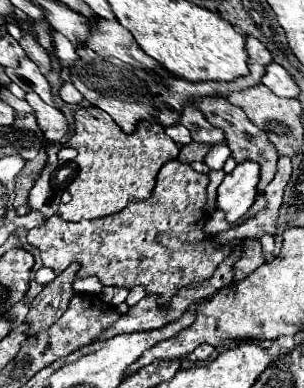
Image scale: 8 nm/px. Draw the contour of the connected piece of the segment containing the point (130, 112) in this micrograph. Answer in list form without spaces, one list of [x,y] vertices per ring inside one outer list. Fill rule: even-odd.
[[[246,37],[246,51],[249,56],[248,66],[250,72],[242,79],[234,79],[232,83],[190,83],[184,79],[158,79],[152,73],[146,73],[142,69],[134,69],[118,59],[110,59],[110,57],[100,57],[96,55],[92,49],[88,47],[78,47],[78,55],[80,61],[72,67],[72,75],[70,81],[72,85],[84,95],[86,101],[90,101],[94,107],[106,111],[124,133],[132,133],[136,129],[136,123],[142,119],[156,119],[162,127],[168,125],[176,125],[180,121],[182,115],[182,107],[188,103],[188,99],[196,99],[196,97],[204,97],[204,95],[228,95],[230,91],[240,91],[252,85],[258,85],[266,63],[272,61],[270,51],[256,39],[256,37]]]

